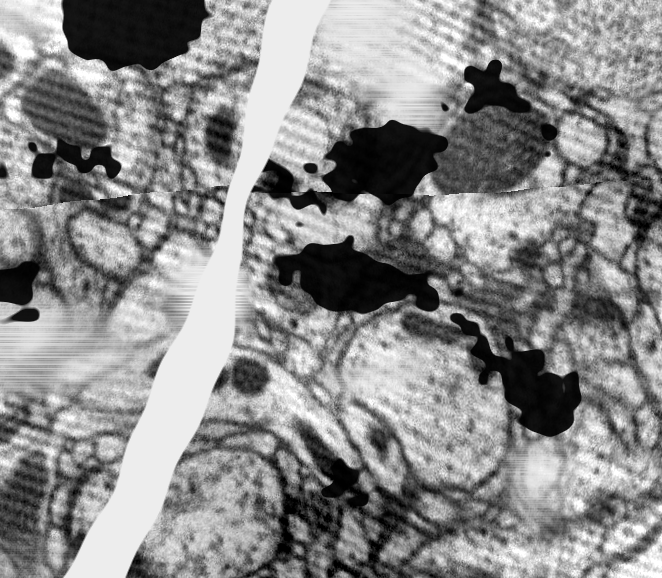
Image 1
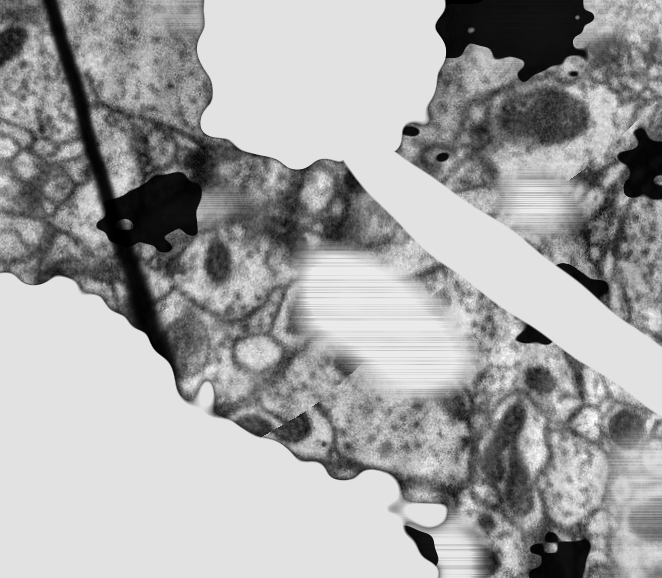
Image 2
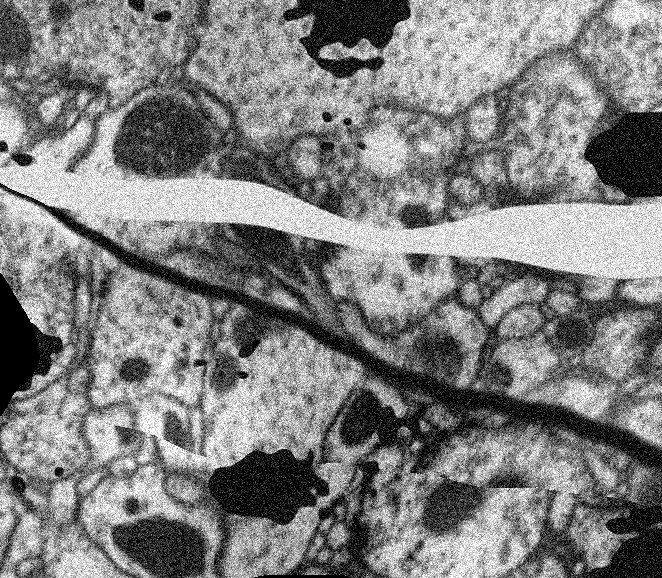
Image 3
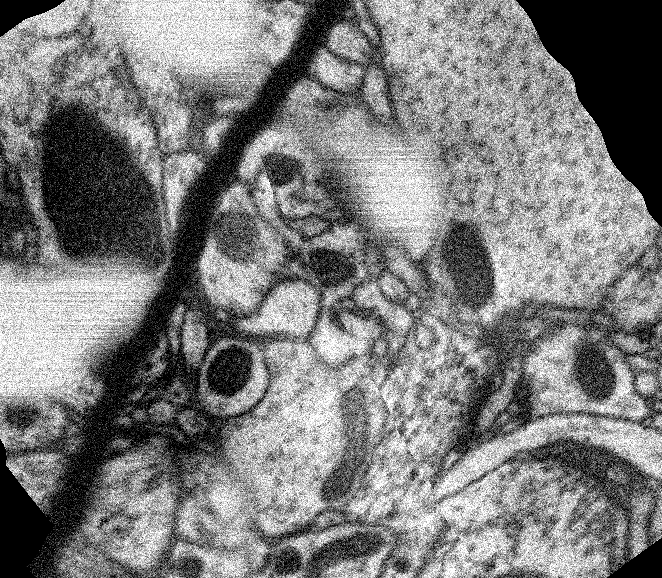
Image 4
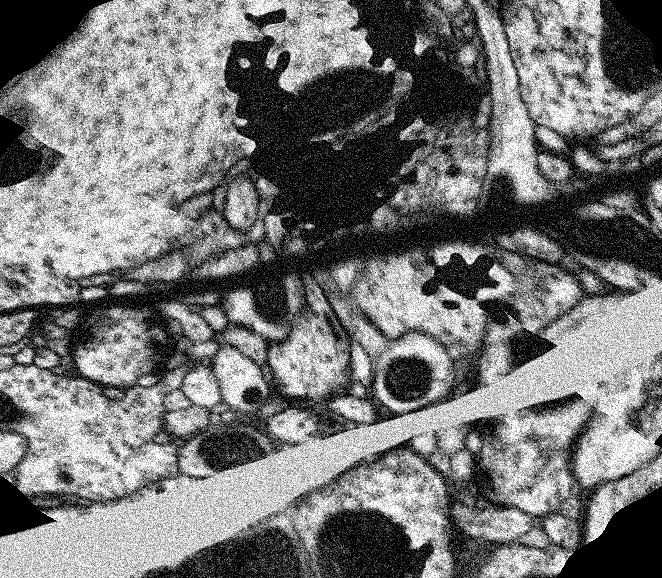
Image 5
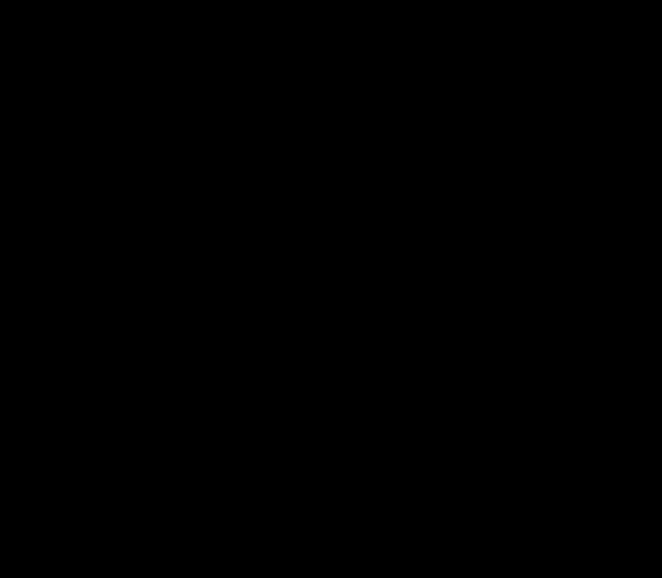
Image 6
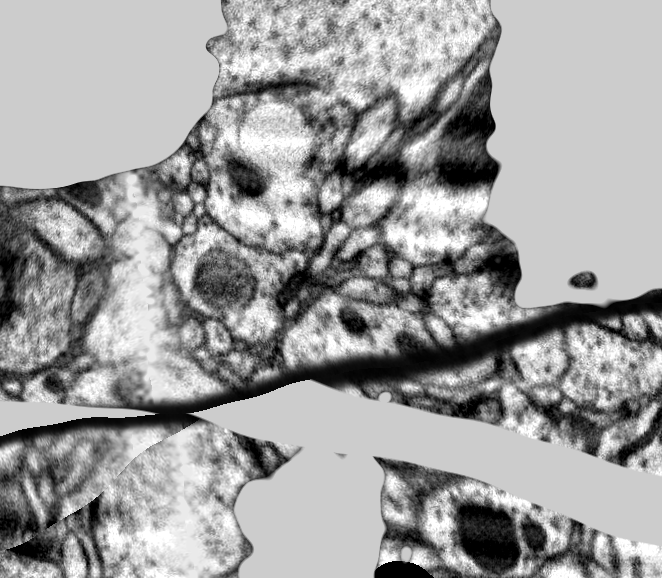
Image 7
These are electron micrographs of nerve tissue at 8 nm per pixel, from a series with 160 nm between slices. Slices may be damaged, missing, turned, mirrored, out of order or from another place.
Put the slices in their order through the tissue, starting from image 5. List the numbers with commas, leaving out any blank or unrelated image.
5, 4, 2, 3, 7, 1

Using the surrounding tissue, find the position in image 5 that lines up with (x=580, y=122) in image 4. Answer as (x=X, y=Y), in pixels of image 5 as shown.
(x=171, y=0)

